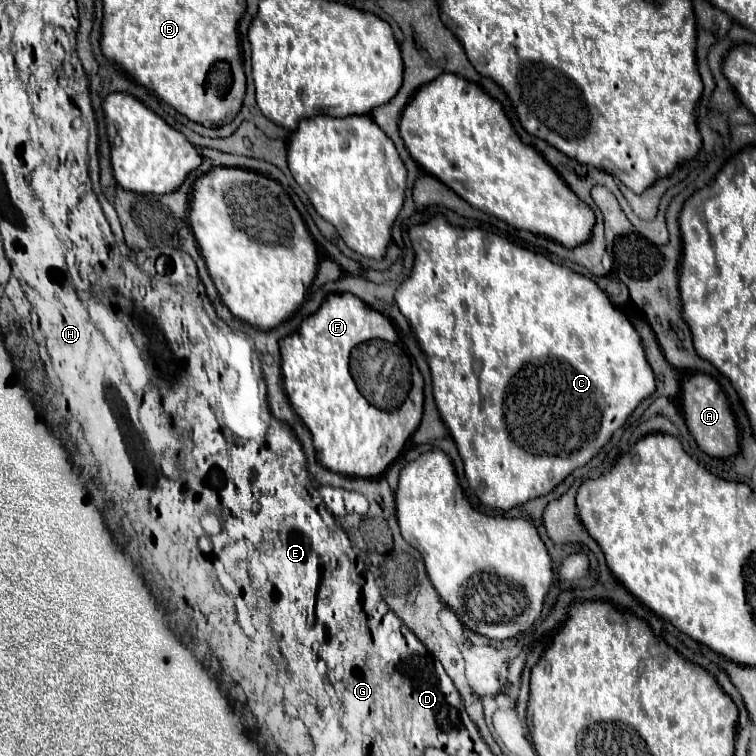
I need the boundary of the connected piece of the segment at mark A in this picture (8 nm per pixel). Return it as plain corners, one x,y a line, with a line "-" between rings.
692,374
682,382
682,406
684,406
684,418
686,424
696,438
698,446
714,456
714,458
734,458
740,452
738,444
738,426
736,418
730,410
728,398
722,390
722,386
708,374

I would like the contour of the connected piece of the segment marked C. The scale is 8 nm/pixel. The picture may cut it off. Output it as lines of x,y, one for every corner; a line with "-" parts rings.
436,216
426,224
414,226
410,230
410,240
416,252
416,262
412,274
396,290
396,304
410,322
422,350
426,352
432,372
434,400
444,424
450,428
456,440
458,452
464,460
464,472
470,490
478,496
482,504
498,510
510,510
532,498
552,492
572,470
588,464
600,452
600,448
606,446
612,434
628,420
634,408
656,390
654,372
648,364
640,334
630,324
630,320
610,304
608,296
596,286
594,280
576,274
566,266
554,264
546,256
516,246
492,232
486,232
482,228
452,226
446,218

